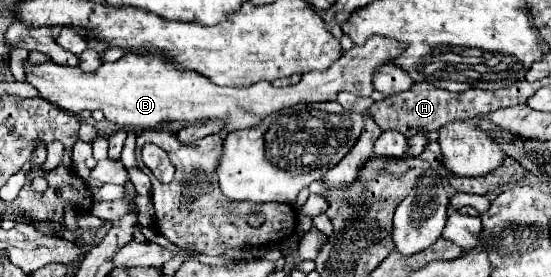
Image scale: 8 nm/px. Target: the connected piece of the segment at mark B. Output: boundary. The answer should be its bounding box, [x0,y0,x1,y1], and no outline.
[26,35,404,131]

